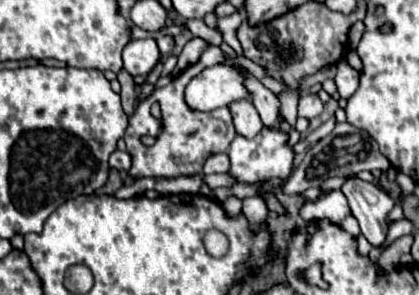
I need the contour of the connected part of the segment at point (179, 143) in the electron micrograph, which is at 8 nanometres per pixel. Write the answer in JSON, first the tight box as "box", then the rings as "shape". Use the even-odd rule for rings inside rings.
{"box":[124,45,236,179],"shape":[[[210,45],[198,63],[190,65],[186,71],[182,71],[176,79],[172,79],[166,87],[162,89],[154,89],[154,85],[144,83],[142,87],[142,101],[138,105],[138,109],[134,111],[134,115],[130,117],[130,125],[126,129],[124,141],[126,141],[126,151],[132,157],[132,167],[128,171],[128,175],[132,179],[142,179],[142,177],[162,177],[162,179],[174,179],[174,175],[196,175],[202,171],[204,161],[214,155],[214,153],[226,153],[230,141],[234,139],[236,131],[232,125],[232,115],[230,109],[216,109],[216,111],[208,111],[208,113],[200,113],[200,111],[192,111],[186,107],[184,103],[184,87],[186,83],[198,75],[202,69],[212,67],[216,63],[222,63],[222,51],[220,47]],[[158,103],[162,109],[162,123],[158,123],[152,113],[150,107]],[[150,135],[156,137],[154,145],[144,145],[142,137]]]}

